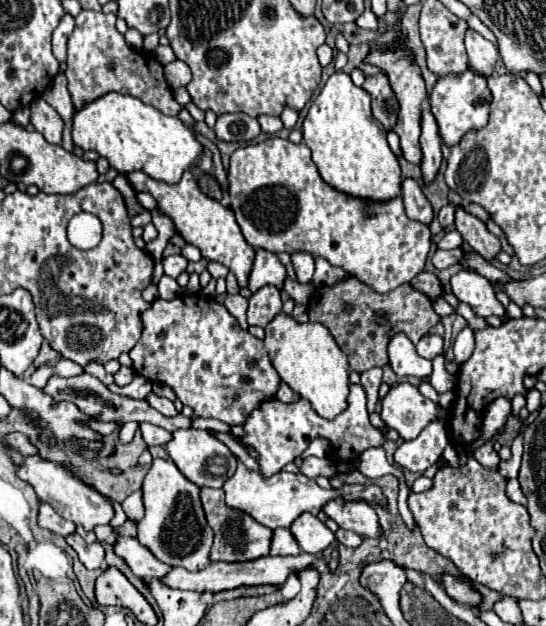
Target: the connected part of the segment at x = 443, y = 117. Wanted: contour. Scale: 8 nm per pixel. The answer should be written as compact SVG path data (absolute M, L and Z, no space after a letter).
M470 67L456 75L456 73L448 73L444 77L438 79L438 83L434 85L432 93L430 93L430 101L432 101L432 113L438 121L438 129L442 135L442 141L452 147L456 145L456 141L460 141L460 137L464 137L464 133L472 131L472 129L482 129L488 123L488 113L490 113L490 101L492 101L492 93L486 85L488 77L474 73Z

